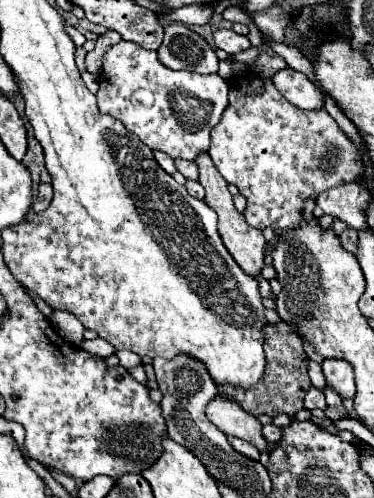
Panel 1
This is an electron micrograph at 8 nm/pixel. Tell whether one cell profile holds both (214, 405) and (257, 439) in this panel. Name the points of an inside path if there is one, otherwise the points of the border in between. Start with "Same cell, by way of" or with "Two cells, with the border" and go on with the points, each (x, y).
Same cell, by way of (235, 426)

